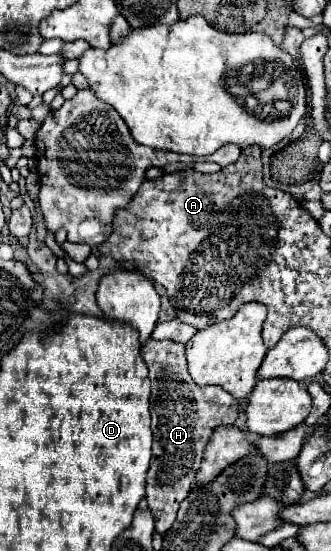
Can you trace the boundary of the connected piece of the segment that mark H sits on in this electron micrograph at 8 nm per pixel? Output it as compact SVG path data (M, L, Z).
M149 339L143 343L141 349L143 361L147 363L149 369L149 379L151 379L151 429L153 429L153 457L151 457L151 467L147 471L147 505L153 513L155 519L155 533L165 533L169 525L173 525L177 509L181 501L189 495L193 477L199 469L205 445L213 431L217 427L229 427L237 421L239 417L239 401L225 393L221 387L197 387L193 379L189 377L187 371L187 357L185 357L185 345L175 343L175 341L153 341Z

